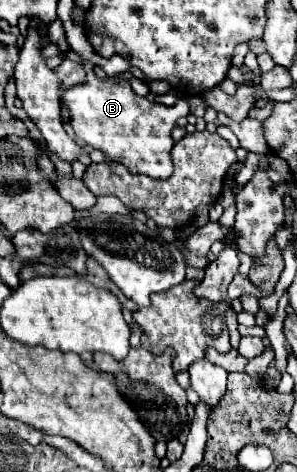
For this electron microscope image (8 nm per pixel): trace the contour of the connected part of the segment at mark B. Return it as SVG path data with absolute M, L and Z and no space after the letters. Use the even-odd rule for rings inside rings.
M87 62L86 81L81 87L65 91L63 103L69 107L75 135L105 153L109 161L125 165L133 175L147 175L151 179L169 179L173 173L171 149L175 145L171 131L175 121L189 113L185 99L179 99L173 107L155 105L153 101L133 93L129 81L117 81L117 77L99 79L92 62Z

